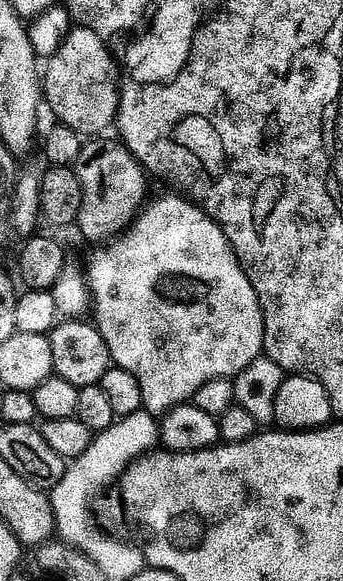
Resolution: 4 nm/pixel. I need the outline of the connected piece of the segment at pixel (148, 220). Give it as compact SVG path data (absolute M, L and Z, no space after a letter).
M180 195L171 196L164 197L161 201L154 202L153 205L151 202L118 239L97 248L100 250L93 255L88 269L86 265L86 280L91 300L94 302L94 313L96 309L94 324L99 329L102 339L106 339L106 347L110 347L112 364L115 368L130 371L130 375L138 379L138 387L142 387L144 409L157 415L168 413L180 405L189 404L192 396L198 391L198 387L210 383L210 379L237 378L246 370L246 367L250 367L264 353L264 316L260 310L260 300L246 271L241 267L240 260L236 258L232 244L226 239L223 228L191 200Z

